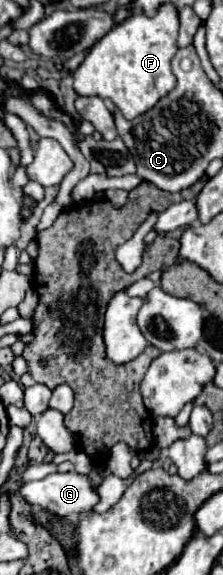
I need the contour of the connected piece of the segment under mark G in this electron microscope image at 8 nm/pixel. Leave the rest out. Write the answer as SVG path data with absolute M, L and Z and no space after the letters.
M53 473L41 481L29 481L21 487L21 495L35 507L43 507L55 515L87 515L97 503L97 485L89 475Z

